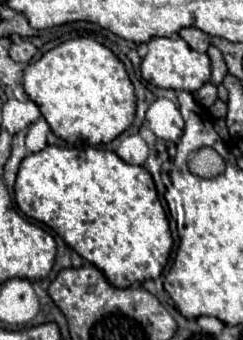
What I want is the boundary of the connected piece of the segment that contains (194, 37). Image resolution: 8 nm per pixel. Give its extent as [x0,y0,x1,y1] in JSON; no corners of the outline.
[180,28,210,52]

